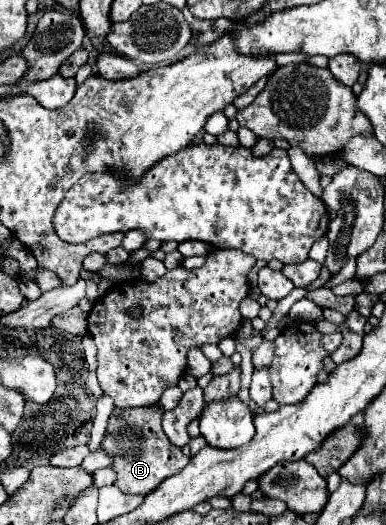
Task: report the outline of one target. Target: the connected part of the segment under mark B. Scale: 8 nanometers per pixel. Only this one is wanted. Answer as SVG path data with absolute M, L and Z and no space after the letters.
M158 406L116 410L108 420L108 432L104 436L102 448L114 458L112 468L118 472L116 486L124 494L150 494L162 480L180 472L190 460L180 448L172 446L164 434L162 412L158 412Z

